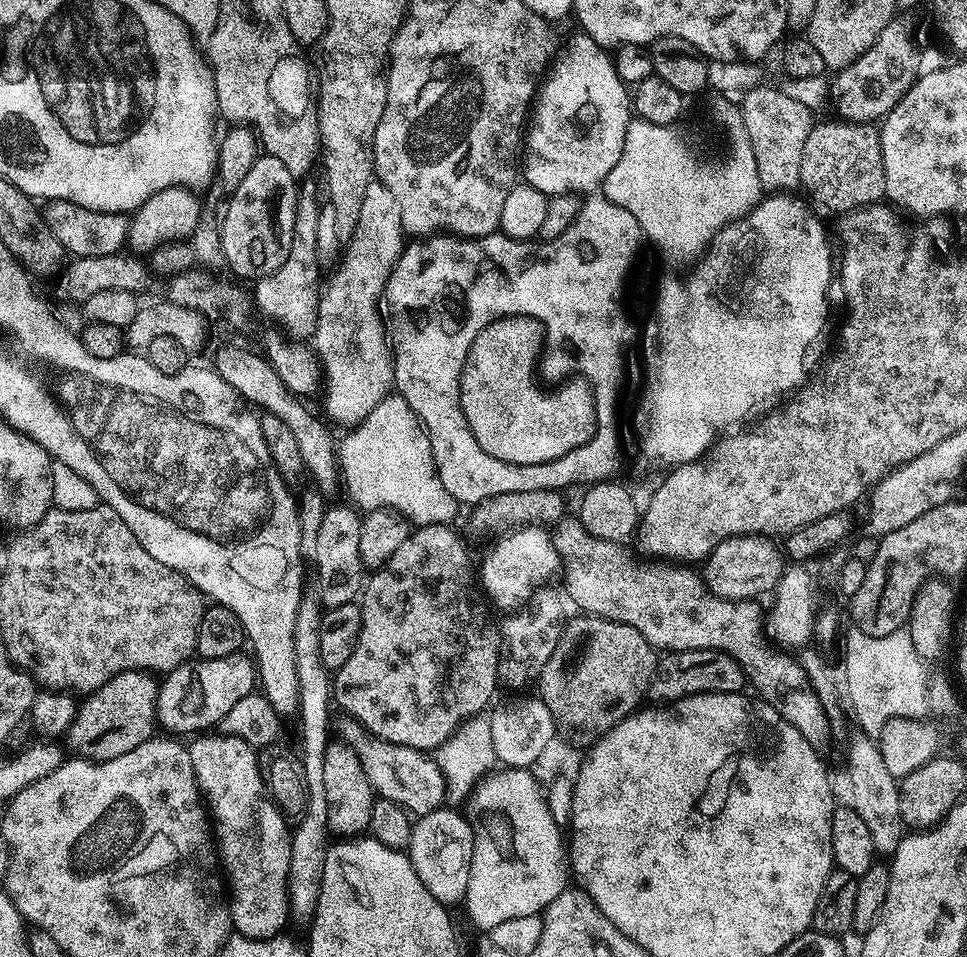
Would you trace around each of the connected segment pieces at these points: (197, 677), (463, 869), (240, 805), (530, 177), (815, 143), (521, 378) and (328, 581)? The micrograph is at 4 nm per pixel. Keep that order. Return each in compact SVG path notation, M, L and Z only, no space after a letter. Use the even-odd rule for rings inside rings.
M243 651L230 654L226 658L213 660L193 659L167 673L160 684L160 693L156 696L156 717L165 733L194 732L200 734L219 725L222 718L237 702L242 702L258 684L258 673L253 657L244 656Z
M441 806L413 823L406 855L418 878L422 878L422 886L426 886L426 890L430 890L440 904L453 906L467 897L473 843L473 825L468 825L467 818L455 807Z
M202 734L193 740L196 741L194 741L193 744L189 743L187 749L190 754L190 762L194 762L194 774L200 787L201 797L206 805L207 811L210 813L211 819L214 821L214 836L218 841L218 856L222 861L223 871L227 873L226 884L230 889L233 929L235 929L239 935L250 938L251 940L268 940L272 936L279 936L285 931L284 923L287 922L288 916L290 917L287 875L290 874L292 832L290 831L289 825L284 825L284 820L286 821L285 813L276 807L275 803L270 799L269 793L266 791L264 773L261 765L259 763L256 765L256 756L258 756L257 749L251 748L246 742L242 742L240 738L225 736L223 734Z
M583 34L570 37L568 45L565 48L563 45L562 55L543 77L534 100L535 103L530 108L530 123L526 128L526 151L522 156L523 183L552 196L567 192L585 194L584 192L590 191L591 188L599 189L606 174L614 170L614 162L618 162L622 154L622 146L626 142L624 131L628 128L627 119L616 120L610 109L600 108L603 104L627 105L630 100L629 85L618 78L609 49L603 48L601 44L594 42L594 38ZM552 104L593 104L596 108L555 108Z
M817 123L806 138L806 146L802 146L802 178L800 183L803 191L808 191L818 203L824 208L829 208L832 212L840 212L839 214L847 214L869 207L873 204L879 204L885 199L884 187L886 186L886 174L882 166L882 146L880 145L880 130L875 123L870 124L849 124L845 123L844 128L827 128L826 125Z
M506 316L496 320L474 338L462 370L460 405L466 422L474 438L478 438L478 446L507 464L545 464L557 460L585 444L596 432L598 407L592 385L583 375L573 375L573 380L566 381L561 388L536 392L536 336L544 336L544 326L531 316Z
M347 503L337 508L328 506L319 527L316 565L316 584L321 605L325 609L351 604L361 595L366 583L366 565L360 553L361 513Z

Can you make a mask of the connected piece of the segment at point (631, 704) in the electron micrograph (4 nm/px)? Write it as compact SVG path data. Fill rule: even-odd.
M591 614L577 617L565 623L550 662L540 672L538 696L553 715L555 735L579 750L587 750L645 703L658 652L634 626ZM576 652L584 653L576 660Z

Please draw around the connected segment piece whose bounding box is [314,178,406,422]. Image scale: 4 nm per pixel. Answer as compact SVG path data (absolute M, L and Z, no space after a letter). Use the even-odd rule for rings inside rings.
M373 178L370 186L366 186L365 196L362 197L358 226L352 239L347 243L348 250L340 262L340 269L329 280L327 277L318 306L318 326L314 337L314 350L320 357L323 371L326 373L328 408L340 420L359 422L366 419L367 415L382 402L384 396L393 391L392 350L380 303L384 295L384 287L388 285L388 275L392 273L392 267L396 264L396 259L403 251L405 243L406 233L400 204L382 181Z

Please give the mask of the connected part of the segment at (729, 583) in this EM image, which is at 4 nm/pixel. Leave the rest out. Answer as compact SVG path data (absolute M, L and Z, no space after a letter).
M735 536L723 540L707 560L703 561L702 579L708 592L722 600L750 600L760 598L763 592L771 593L780 582L780 575L786 567L785 553L778 547L775 539L767 536Z

